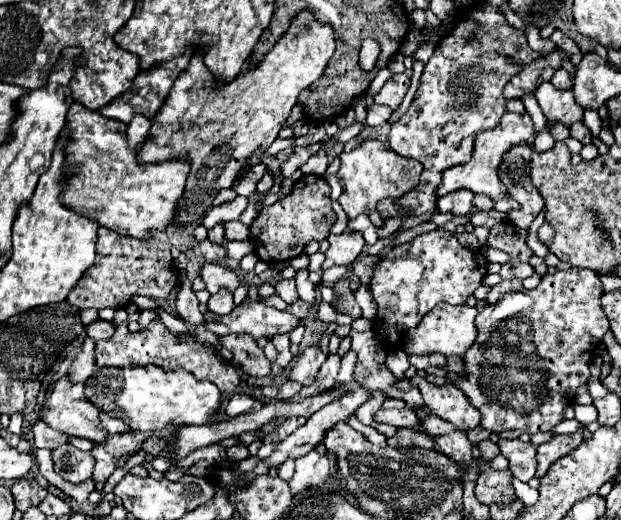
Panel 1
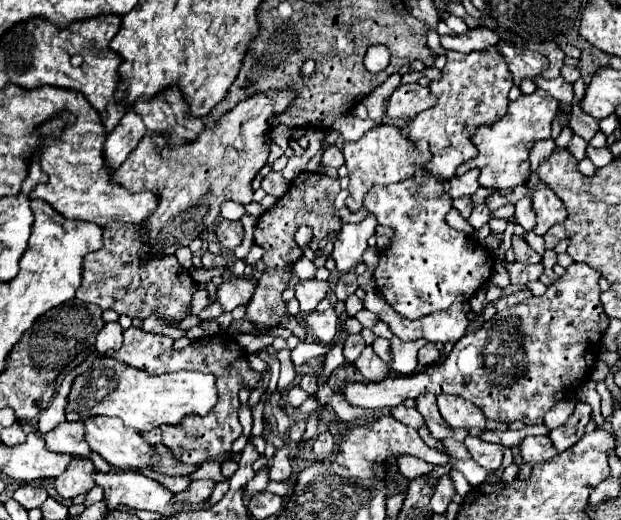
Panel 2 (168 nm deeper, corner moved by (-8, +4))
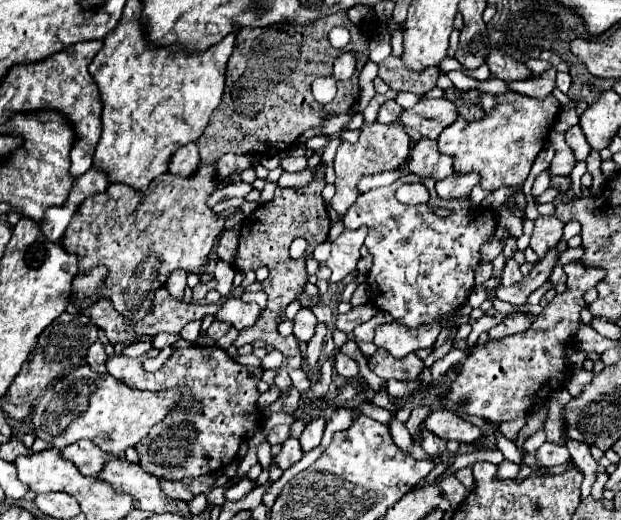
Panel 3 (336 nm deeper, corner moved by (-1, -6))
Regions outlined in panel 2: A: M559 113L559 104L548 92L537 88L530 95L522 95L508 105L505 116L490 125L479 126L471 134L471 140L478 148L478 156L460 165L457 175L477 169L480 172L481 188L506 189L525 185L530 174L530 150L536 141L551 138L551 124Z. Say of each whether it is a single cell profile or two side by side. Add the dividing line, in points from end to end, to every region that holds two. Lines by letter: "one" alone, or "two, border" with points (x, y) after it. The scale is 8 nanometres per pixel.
A: one

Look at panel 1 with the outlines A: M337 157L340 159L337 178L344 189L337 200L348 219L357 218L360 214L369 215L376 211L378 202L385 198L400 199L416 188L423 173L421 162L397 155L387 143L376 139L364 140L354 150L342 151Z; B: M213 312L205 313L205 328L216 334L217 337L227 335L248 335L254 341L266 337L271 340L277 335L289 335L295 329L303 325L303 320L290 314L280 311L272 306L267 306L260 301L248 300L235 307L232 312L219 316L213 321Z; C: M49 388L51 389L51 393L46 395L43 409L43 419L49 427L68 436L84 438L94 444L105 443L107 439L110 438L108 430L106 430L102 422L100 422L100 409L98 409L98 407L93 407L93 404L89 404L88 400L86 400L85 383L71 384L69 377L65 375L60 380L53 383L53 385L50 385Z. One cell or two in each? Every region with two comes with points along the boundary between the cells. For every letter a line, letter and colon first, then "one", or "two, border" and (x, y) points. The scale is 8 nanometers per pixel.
A: one
B: one
C: one

